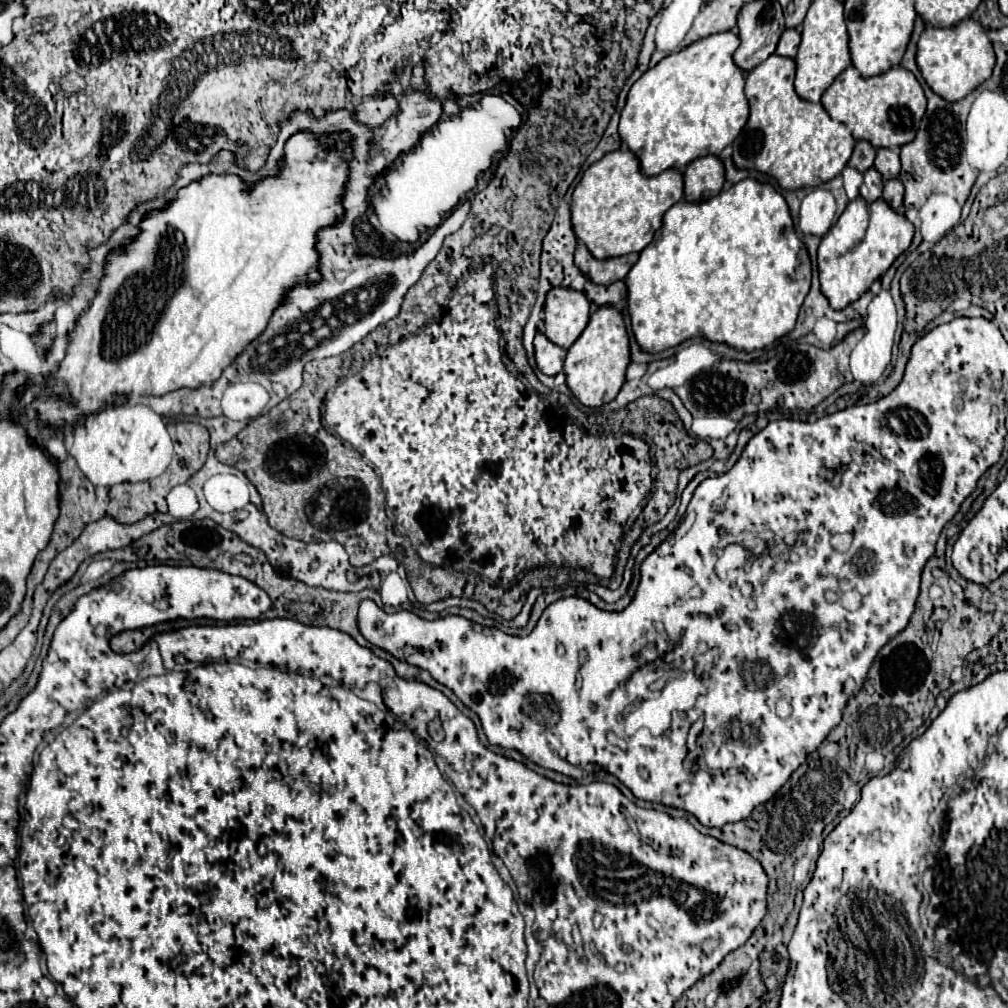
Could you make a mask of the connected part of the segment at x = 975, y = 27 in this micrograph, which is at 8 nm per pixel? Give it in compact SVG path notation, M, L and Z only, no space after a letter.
M967 18L953 28L927 26L917 42L915 62L921 70L921 76L937 96L947 102L957 102L991 76L995 66L995 52L985 28L979 22Z

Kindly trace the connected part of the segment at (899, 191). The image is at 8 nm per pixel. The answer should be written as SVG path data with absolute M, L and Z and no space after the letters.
M895 178L891 182L885 182L883 186L883 196L881 196L893 210L903 206L903 184Z

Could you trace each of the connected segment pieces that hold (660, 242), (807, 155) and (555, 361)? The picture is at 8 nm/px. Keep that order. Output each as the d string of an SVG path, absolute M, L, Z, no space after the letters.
M741 180L725 190L721 190L717 196L713 196L707 202L699 202L699 204L691 204L691 202L677 202L675 206L671 206L661 222L661 228L655 232L651 244L647 248L641 250L639 260L633 264L633 268L629 270L627 278L625 278L625 286L627 286L627 308L629 308L629 316L631 316L631 330L635 336L635 342L639 344L639 348L643 352L655 354L655 352L663 352L667 348L673 348L685 340L691 338L705 338L709 342L719 342L719 344L727 344L735 350L745 350L745 352L753 352L759 348L769 346L771 342L775 342L781 336L787 336L793 328L795 328L795 320L799 314L799 308L809 292L809 284L811 284L811 260L807 254L807 248L803 246L803 242L797 238L795 234L795 226L787 208L785 198L769 184L761 184L757 180Z
M771 54L763 64L747 72L745 96L749 100L751 114L745 128L733 142L733 162L741 170L759 170L763 174L773 176L781 188L789 188L789 190L815 188L841 174L855 148L855 138L843 124L831 122L829 114L823 110L821 104L811 104L801 100L795 94L793 78L795 78L795 60L777 54Z
M543 328L537 330L533 346L535 346L537 368L547 376L557 376L563 370L563 354L567 354L567 350L561 346L555 346L553 342L547 342Z

